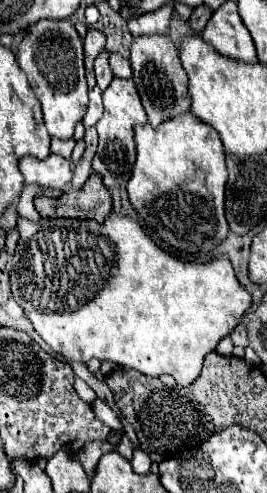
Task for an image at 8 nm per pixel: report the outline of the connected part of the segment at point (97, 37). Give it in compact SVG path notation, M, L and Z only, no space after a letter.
M88 30L86 38L84 38L84 54L86 54L86 80L88 80L88 88L92 90L96 86L96 78L94 78L94 60L98 58L98 54L104 50L106 44L106 36L100 30Z

